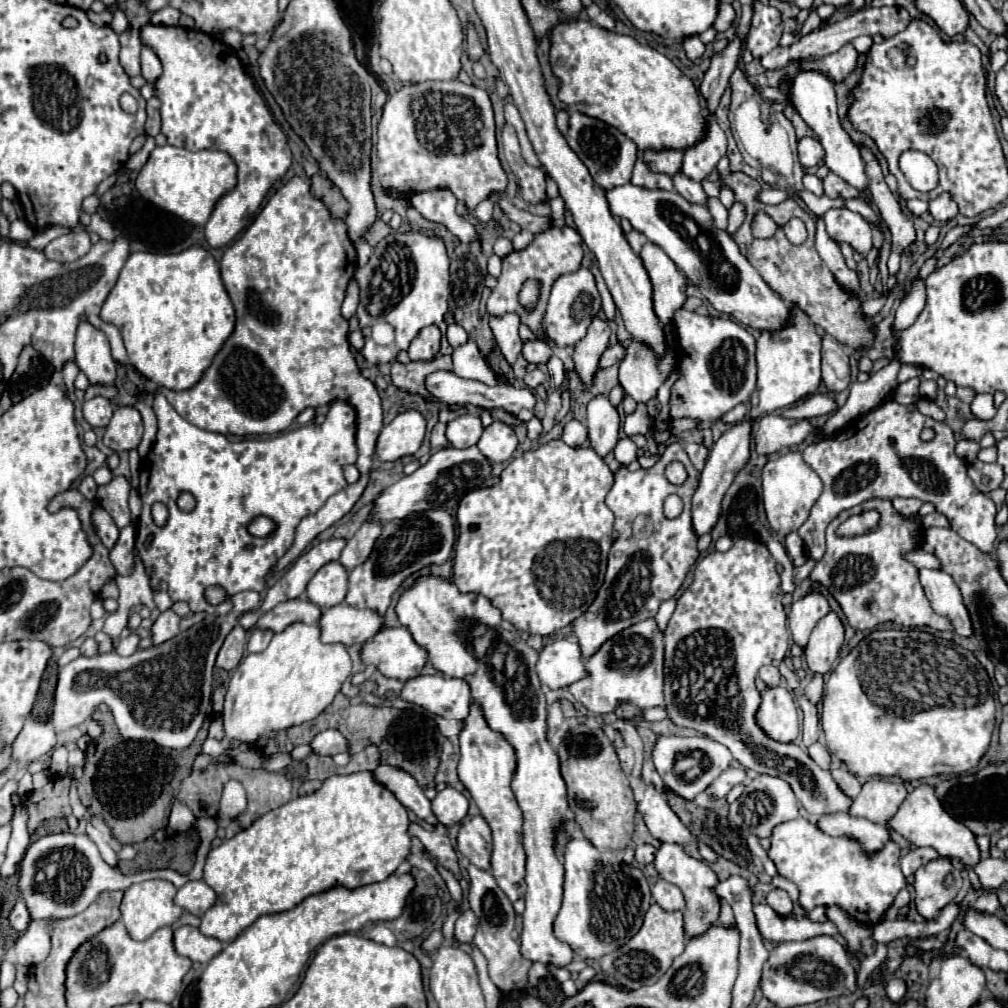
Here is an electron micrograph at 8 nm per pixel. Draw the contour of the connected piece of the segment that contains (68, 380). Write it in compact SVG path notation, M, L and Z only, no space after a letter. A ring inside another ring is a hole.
M66 363L66 365L64 365L64 383L66 383L66 389L68 389L70 393L74 393L76 373L78 373L78 367L76 367L74 363Z

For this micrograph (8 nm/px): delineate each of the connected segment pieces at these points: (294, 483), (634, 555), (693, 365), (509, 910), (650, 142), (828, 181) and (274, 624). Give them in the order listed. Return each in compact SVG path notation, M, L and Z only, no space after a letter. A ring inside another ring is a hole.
M156 393L150 399L150 407L158 419L158 433L150 453L142 459L140 465L140 485L138 493L142 499L142 513L136 523L136 551L146 567L146 575L154 591L160 589L160 581L168 583L168 595L172 601L184 601L190 605L190 611L206 611L210 615L226 615L232 609L232 601L224 601L220 605L210 605L204 597L206 587L222 587L228 597L240 591L262 591L266 585L266 575L270 573L272 565L292 547L294 531L298 523L306 517L316 513L328 497L338 493L346 487L346 479L342 473L344 465L356 461L356 417L354 409L344 403L336 401L330 405L326 421L322 425L304 425L294 431L286 431L278 437L268 439L242 439L242 441L228 441L220 433L204 431L184 417L176 413L176 409L166 401L162 393ZM188 491L196 499L196 507L192 511L182 511L176 501L178 497ZM160 501L168 507L168 521L166 525L156 525L152 519L152 505ZM266 515L276 523L276 529L268 537L254 537L248 527L258 517ZM152 533L154 541L150 547L144 545L146 535ZM254 545L252 551L246 547Z
M680 443L668 445L666 453L654 467L638 471L620 467L614 479L616 481L606 497L606 505L616 515L616 529L620 531L620 535L610 549L606 577L602 587L598 589L596 599L592 601L588 611L572 623L572 631L578 639L584 659L594 655L594 651L598 651L602 643L606 643L626 627L656 617L660 603L676 595L690 565L700 555L700 551L696 549L698 537L694 535L694 527L690 527L692 493L698 487L699 473L688 455L684 455L684 447ZM672 461L680 461L688 469L688 479L680 487L672 485L664 475L666 465ZM670 493L680 495L684 501L684 511L676 519L666 519L662 511L662 503Z
M680 309L672 325L680 343L682 377L670 389L670 419L696 419L698 429L710 429L722 415L740 403L748 403L756 387L756 339L752 333L722 317L704 317Z
M470 865L468 875L470 875L468 903L470 903L470 909L478 917L478 933L474 937L474 943L484 953L484 957L488 959L490 979L494 981L494 985L498 989L504 989L504 991L510 991L514 985L524 985L526 973L528 973L532 963L528 959L522 959L520 945L512 937L514 923L516 923L516 911L514 911L512 903L506 899L504 891L496 885L490 871L482 871L482 869Z
M580 19L558 23L552 29L550 63L554 75L560 79L558 97L562 101L570 109L616 127L636 143L638 151L650 151L650 147L654 147L654 151L662 151L662 147L682 147L682 151L686 151L686 147L694 147L694 143L702 139L702 131L706 131L706 115L694 83L666 55L658 53L650 45L640 45L628 35L614 33Z
M828 173L828 177L824 179L824 193L828 197L842 197L842 199L848 199L848 197L860 197L860 191L850 187L844 179L840 179L838 175L834 173Z
M300 597L300 599L292 599L292 601L284 601L280 605L276 605L272 611L268 611L266 615L262 615L256 623L256 629L268 629L272 633L284 631L290 623L318 623L320 619L320 609L310 603L308 599Z

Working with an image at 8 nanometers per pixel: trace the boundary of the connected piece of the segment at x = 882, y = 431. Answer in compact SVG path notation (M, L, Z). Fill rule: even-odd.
M894 399L870 411L870 415L860 417L836 437L808 445L802 457L824 483L822 495L810 509L806 523L798 529L808 555L812 559L822 559L826 551L826 527L842 511L870 499L892 501L896 497L916 497L934 503L936 511L948 517L950 527L960 537L974 543L978 549L992 553L996 541L996 505L988 495L980 493L974 483L970 483L968 463L956 455L954 447L954 431L946 423L922 415L914 403L900 405ZM924 427L934 429L932 441L920 439Z

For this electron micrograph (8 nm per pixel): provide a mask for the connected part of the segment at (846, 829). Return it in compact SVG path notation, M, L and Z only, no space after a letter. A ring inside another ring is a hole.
M834 813L834 815L824 815L818 821L818 827L834 837L848 837L856 839L864 851L864 855L874 855L882 851L882 847L892 839L890 831L886 825L854 817L848 813Z

